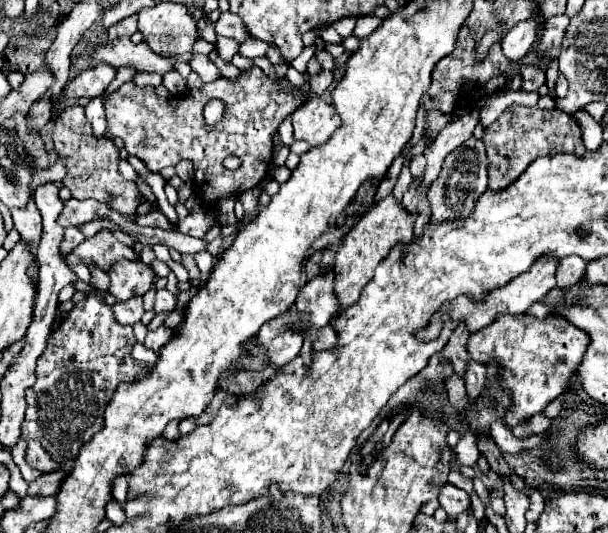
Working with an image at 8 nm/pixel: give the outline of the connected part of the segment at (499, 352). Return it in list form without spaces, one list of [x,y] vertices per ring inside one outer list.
[[[522,313],[496,317],[494,325],[470,335],[468,353],[474,361],[498,361],[504,385],[512,393],[514,401],[506,415],[506,423],[516,427],[534,413],[544,411],[550,401],[568,389],[574,369],[578,369],[586,353],[586,345],[590,345],[590,337],[586,337],[586,333],[582,333],[576,325],[570,325],[570,321],[566,321],[562,315],[538,319],[530,313]]]

